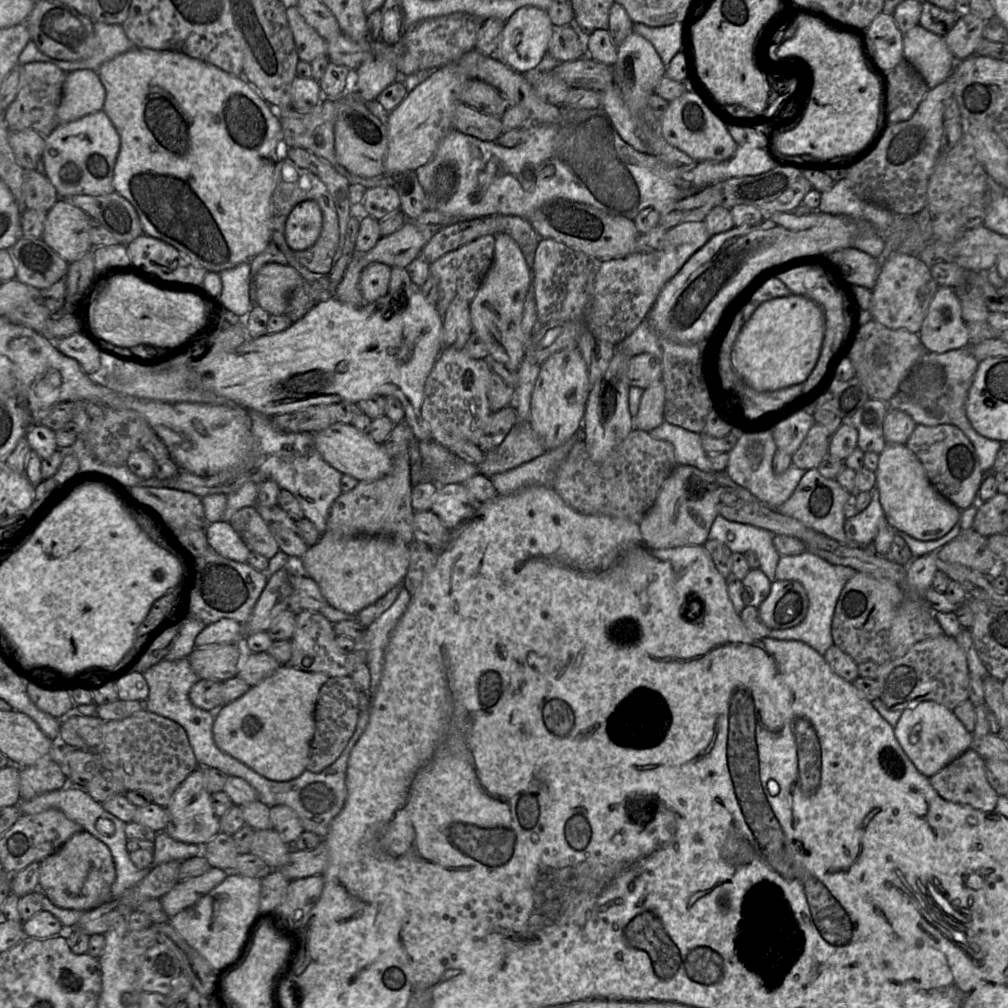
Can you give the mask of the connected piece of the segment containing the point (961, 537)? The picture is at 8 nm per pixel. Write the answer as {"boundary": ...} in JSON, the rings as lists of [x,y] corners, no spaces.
{"boundary":[[[972,528],[962,530],[952,541],[938,549],[937,558],[969,567],[987,577],[987,572],[996,562],[996,555],[987,545],[987,537]]]}

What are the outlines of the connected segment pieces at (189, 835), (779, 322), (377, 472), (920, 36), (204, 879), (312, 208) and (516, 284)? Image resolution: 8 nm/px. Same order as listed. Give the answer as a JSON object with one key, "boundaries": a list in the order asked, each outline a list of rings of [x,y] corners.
{"boundaries":[[[[198,767],[187,776],[165,809],[168,822],[164,831],[177,841],[204,846],[221,831],[220,818],[213,811],[211,794],[203,784],[203,767]]],[[[791,294],[762,303],[738,334],[731,361],[739,375],[757,391],[774,391],[804,382],[814,369],[820,355],[825,323],[822,310],[812,300]]],[[[336,423],[314,433],[315,445],[323,459],[343,475],[350,475],[358,481],[372,481],[387,475],[392,468],[392,458],[386,453],[383,445],[373,441],[369,434],[357,430],[352,424]]],[[[916,25],[904,34],[903,57],[921,74],[930,89],[945,81],[957,63],[944,36],[938,36],[920,25]]],[[[211,867],[201,876],[178,882],[172,890],[160,898],[164,912],[169,917],[173,917],[187,907],[194,905],[204,895],[221,884],[228,873],[226,870]]],[[[313,200],[298,203],[285,223],[285,238],[293,251],[303,251],[315,244],[322,230],[322,212]]],[[[508,234],[495,235],[492,264],[478,291],[470,302],[470,320],[473,333],[486,344],[490,360],[517,372],[525,356],[525,335],[522,329],[525,299],[531,284],[531,268],[517,244]]]]}

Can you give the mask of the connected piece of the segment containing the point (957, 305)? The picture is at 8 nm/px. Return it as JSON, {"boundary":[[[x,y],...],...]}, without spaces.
{"boundary":[[[952,287],[938,288],[917,334],[931,353],[941,354],[969,346],[961,302]]]}

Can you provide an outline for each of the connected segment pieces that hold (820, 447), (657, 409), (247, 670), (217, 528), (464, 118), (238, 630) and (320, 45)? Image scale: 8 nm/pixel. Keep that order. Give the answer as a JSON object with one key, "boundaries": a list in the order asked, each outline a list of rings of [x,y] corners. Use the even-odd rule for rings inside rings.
{"boundaries":[[[[815,422],[798,449],[792,454],[791,464],[804,470],[818,468],[823,457],[828,453],[828,444],[827,432],[823,426]]],[[[662,381],[644,389],[639,410],[633,417],[633,427],[646,432],[657,428],[664,421],[664,403],[665,387]]],[[[244,651],[238,662],[237,675],[252,687],[273,674],[280,666],[267,652]]],[[[229,522],[206,524],[205,535],[208,545],[221,556],[237,562],[247,562],[250,550]]],[[[458,102],[453,117],[454,129],[484,141],[495,141],[503,134],[501,118],[478,112]]],[[[221,619],[206,625],[195,638],[195,648],[211,644],[241,644],[243,646],[243,624],[232,619]]],[[[296,6],[288,8],[286,16],[300,61],[311,63],[318,56],[327,56],[326,40],[305,22]]]]}

